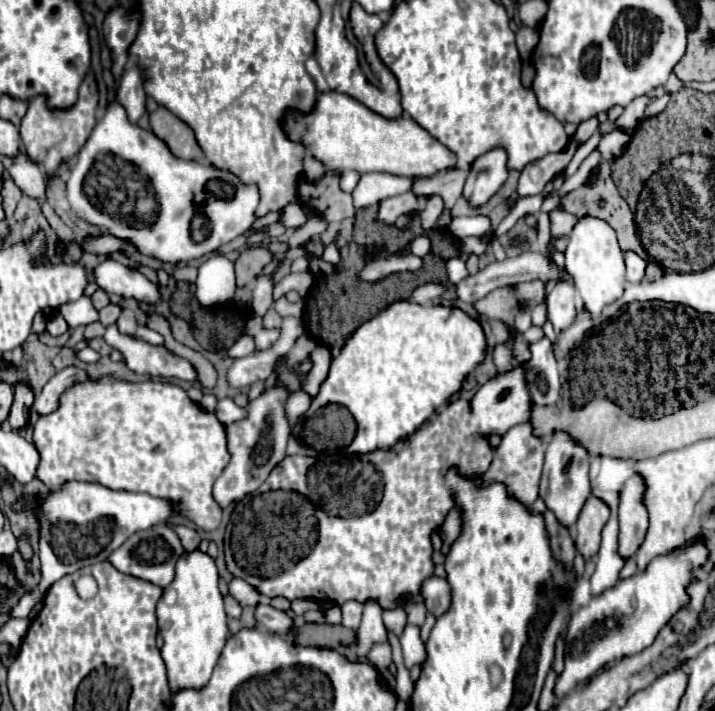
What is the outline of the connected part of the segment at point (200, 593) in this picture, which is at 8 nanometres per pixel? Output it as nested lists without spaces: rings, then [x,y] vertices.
[[[199,550],[185,552],[177,560],[175,580],[163,590],[163,596],[157,604],[159,634],[165,640],[161,656],[167,666],[167,680],[171,694],[187,688],[201,690],[209,682],[211,672],[225,646],[229,630],[217,582],[219,576],[213,558],[209,558]]]

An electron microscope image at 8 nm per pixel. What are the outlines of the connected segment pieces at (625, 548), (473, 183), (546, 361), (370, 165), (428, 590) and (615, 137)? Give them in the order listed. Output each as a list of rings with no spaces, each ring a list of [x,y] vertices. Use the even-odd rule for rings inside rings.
[[[633,474],[619,502],[619,556],[623,560],[631,558],[641,546],[647,534],[647,510],[641,504],[643,480],[639,474]]]
[[[495,148],[479,156],[471,164],[463,188],[463,198],[467,198],[471,208],[483,206],[507,180],[507,172],[507,154],[503,148]]]
[[[547,338],[531,344],[531,360],[525,366],[529,390],[537,406],[553,406],[559,400],[559,370],[553,358],[553,348]]]
[[[339,92],[319,94],[317,106],[309,114],[289,112],[285,130],[291,140],[303,142],[317,160],[339,172],[389,172],[407,178],[429,178],[443,170],[457,168],[457,154],[431,138],[431,134],[427,134],[413,118],[383,118],[381,114],[367,110],[361,102],[355,102],[355,98]]]
[[[431,576],[423,582],[423,590],[421,590],[427,610],[435,616],[441,616],[449,610],[451,606],[451,586],[447,586],[447,580]]]
[[[615,130],[615,132],[611,132],[611,134],[607,134],[607,136],[601,138],[597,150],[601,152],[601,156],[603,156],[605,160],[611,162],[611,160],[619,158],[619,154],[623,154],[623,150],[625,150],[629,138],[631,138],[631,136],[627,136],[625,132]]]

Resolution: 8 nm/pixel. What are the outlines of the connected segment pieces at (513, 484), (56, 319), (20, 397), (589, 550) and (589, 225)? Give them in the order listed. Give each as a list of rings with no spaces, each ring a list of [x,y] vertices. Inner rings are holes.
[[[531,422],[513,426],[503,438],[499,448],[495,450],[493,462],[489,470],[483,474],[483,482],[503,482],[523,506],[533,506],[539,494],[539,480],[541,480],[541,470],[543,470],[543,458],[545,458],[545,442],[543,438],[533,436]]]
[[[51,316],[49,318],[49,322],[47,322],[47,332],[51,334],[51,336],[61,336],[61,334],[65,334],[67,332],[67,322],[63,320],[63,316]]]
[[[17,384],[15,386],[15,400],[13,400],[13,408],[9,414],[9,426],[11,430],[19,432],[23,426],[27,426],[29,422],[29,414],[31,414],[31,406],[33,406],[33,392],[31,388]]]
[[[589,496],[589,500],[583,506],[581,516],[575,524],[575,528],[577,528],[575,548],[577,548],[577,554],[581,554],[585,560],[593,560],[597,556],[601,530],[603,530],[607,518],[609,518],[609,508],[595,496]]]
[[[581,218],[569,234],[569,244],[565,250],[565,270],[571,274],[573,286],[577,288],[583,300],[583,308],[591,314],[591,318],[597,318],[607,304],[613,304],[625,292],[627,282],[623,252],[617,244],[617,236],[611,226],[599,218]]]

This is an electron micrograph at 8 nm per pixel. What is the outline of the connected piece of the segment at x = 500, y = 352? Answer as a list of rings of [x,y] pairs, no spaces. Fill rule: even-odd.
[[[505,342],[501,346],[497,346],[493,350],[493,360],[497,364],[497,370],[499,372],[505,372],[513,366],[513,358],[511,358],[511,342]]]

